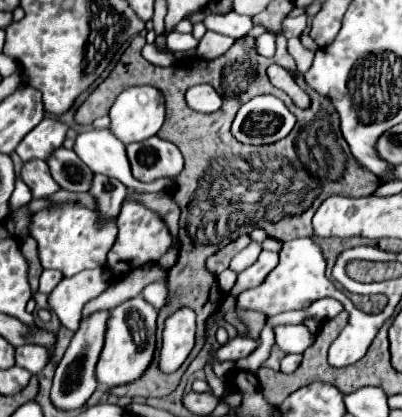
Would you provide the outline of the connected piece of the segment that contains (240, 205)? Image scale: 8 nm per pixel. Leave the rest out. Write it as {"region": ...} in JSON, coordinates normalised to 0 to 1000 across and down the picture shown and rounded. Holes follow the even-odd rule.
{"region":[[[356,82],[336,86],[326,96],[321,115],[306,125],[301,144],[291,149],[291,168],[281,163],[271,187],[261,197],[251,197],[241,206],[241,216],[197,254],[197,264],[187,273],[187,293],[192,297],[226,297],[236,283],[261,278],[271,269],[276,249],[286,245],[286,230],[301,216],[311,216],[321,206],[336,206],[336,201],[341,206],[376,201],[386,211],[400,211],[405,230],[415,235],[415,283],[410,283],[410,297],[400,302],[400,312],[391,317],[391,326],[400,326],[405,336],[425,336],[450,360],[450,369],[460,379],[460,403],[440,422],[440,451],[430,456],[430,470],[435,470],[440,489],[450,494],[450,528],[445,528],[450,600],[445,600],[445,624],[425,643],[420,667],[415,667],[425,724],[420,724],[415,739],[405,739],[396,748],[396,763],[410,767],[410,758],[425,758],[425,748],[440,748],[440,739],[475,739],[490,753],[490,820],[485,820],[485,835],[480,835],[470,863],[435,897],[410,897],[410,892],[400,892],[400,882],[376,878],[361,892],[361,902],[351,911],[341,911],[336,921],[316,921],[316,926],[296,926],[296,930],[276,935],[291,950],[321,950],[321,954],[336,954],[336,950],[415,950],[415,945],[425,945],[440,930],[440,921],[445,921],[445,911],[450,911],[450,902],[460,892],[460,878],[490,854],[490,844],[510,825],[510,767],[545,743],[545,729],[555,719],[555,700],[545,691],[540,662],[530,662],[530,652],[520,652],[515,638],[510,638],[510,624],[525,609],[535,609],[540,600],[565,590],[595,561],[614,561],[634,542],[654,547],[664,556],[664,566],[674,566],[684,576],[699,576],[699,580],[774,566],[779,561],[774,523],[779,523],[784,504],[799,494],[799,484],[808,475],[818,475],[828,465],[853,465],[853,470],[878,470],[878,475],[923,470],[948,446],[948,432],[938,432],[938,422],[928,422],[913,408],[898,408],[888,398],[888,388],[878,384],[878,369],[868,365],[868,350],[863,350],[858,331],[848,326],[843,278],[838,278],[838,264],[828,259],[823,240],[799,230],[794,221],[784,221],[779,211],[769,211],[769,201],[759,201],[759,187],[744,173],[729,173],[729,177],[739,177],[739,201],[769,225],[774,254],[764,264],[749,264],[734,249],[719,249],[719,264],[739,278],[739,302],[729,307],[729,317],[714,331],[694,336],[694,341],[654,345],[654,350],[600,345],[600,341],[590,341],[580,331],[575,293],[580,293],[580,283],[585,283],[585,273],[590,273],[590,264],[600,259],[604,245],[624,240],[639,225],[679,225],[679,230],[689,230],[689,235],[699,235],[709,245],[709,221],[679,211],[679,201],[669,201],[669,182],[659,182],[664,158],[679,153],[684,139],[649,134],[634,120],[634,91],[609,86],[609,91],[585,96],[585,106],[570,115],[570,125],[560,125],[545,139],[500,144],[500,139],[480,134],[480,139],[465,139],[460,149],[430,153],[420,163],[400,163],[400,158],[371,153],[351,134],[356,106],[361,106],[361,86]],[[500,197],[525,201],[540,221],[555,221],[555,254],[540,269],[530,269],[530,273],[485,273],[485,264],[475,264],[460,249],[460,216],[470,206],[500,201]]]}

